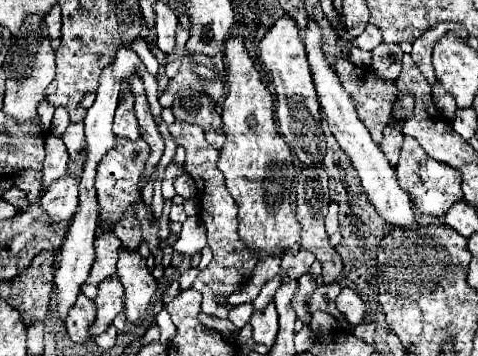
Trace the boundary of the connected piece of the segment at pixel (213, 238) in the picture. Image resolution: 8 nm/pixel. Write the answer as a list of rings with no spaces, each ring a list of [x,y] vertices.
[[[175,120],[169,126],[169,132],[171,132],[175,144],[185,148],[187,158],[185,158],[183,168],[197,184],[197,190],[199,190],[199,194],[197,194],[197,198],[199,198],[199,218],[205,224],[207,244],[213,250],[213,260],[209,262],[209,266],[205,270],[199,272],[199,276],[195,278],[191,288],[199,290],[202,294],[202,307],[204,308],[202,311],[205,314],[226,319],[229,310],[224,304],[217,302],[215,297],[227,298],[235,290],[239,290],[243,280],[247,282],[251,278],[251,272],[253,272],[255,264],[259,262],[259,258],[251,248],[247,248],[247,244],[241,242],[241,238],[237,234],[237,204],[235,204],[233,196],[229,194],[229,190],[225,186],[225,178],[223,178],[221,170],[217,168],[217,150],[205,140],[203,128],[197,126],[197,124],[183,122],[183,120]]]

